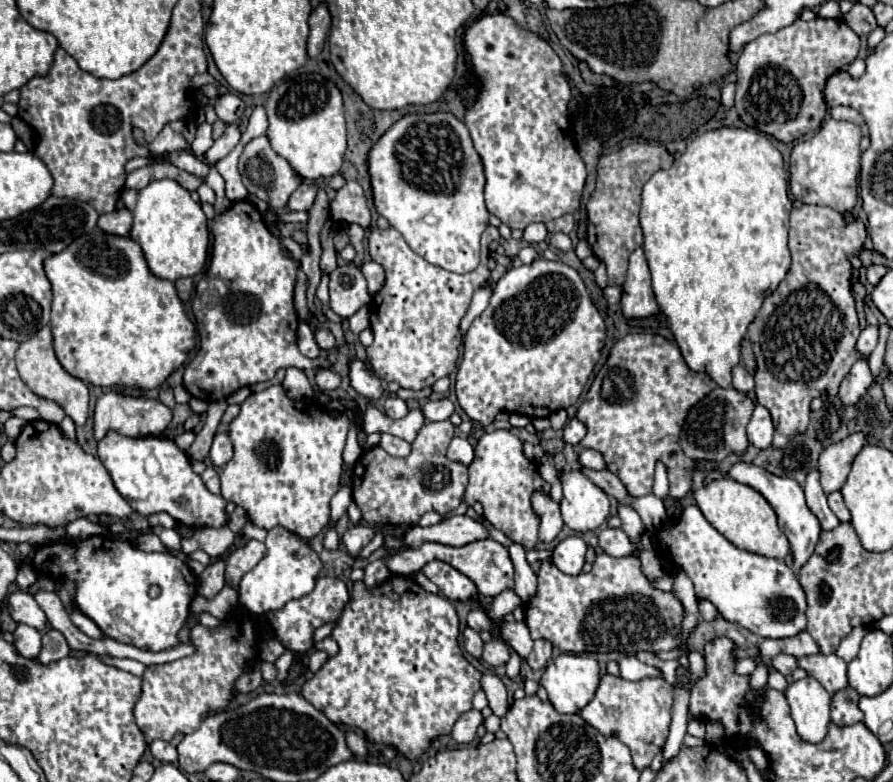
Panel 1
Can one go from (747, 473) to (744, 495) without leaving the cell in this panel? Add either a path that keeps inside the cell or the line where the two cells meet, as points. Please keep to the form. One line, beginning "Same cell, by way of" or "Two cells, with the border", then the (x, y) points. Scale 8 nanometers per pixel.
Two cells, with the border (726, 477), (754, 488), (756, 492), (760, 492), (766, 498), (768, 504), (776, 512), (780, 530), (784, 532), (790, 543), (791, 555), (789, 558)

